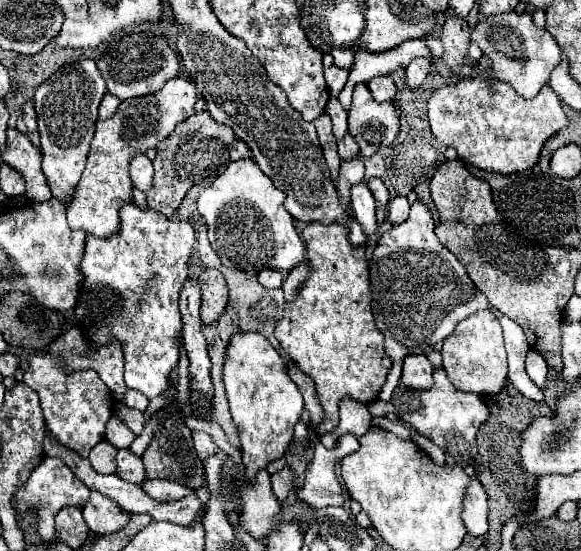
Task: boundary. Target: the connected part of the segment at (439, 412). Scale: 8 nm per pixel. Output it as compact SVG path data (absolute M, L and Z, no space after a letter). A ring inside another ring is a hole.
M446 370L434 372L434 386L430 390L410 390L406 386L398 386L392 394L392 412L414 430L430 438L438 444L444 454L446 462L452 466L466 466L476 456L476 432L488 420L488 408L478 394L466 394L452 386L446 376Z

